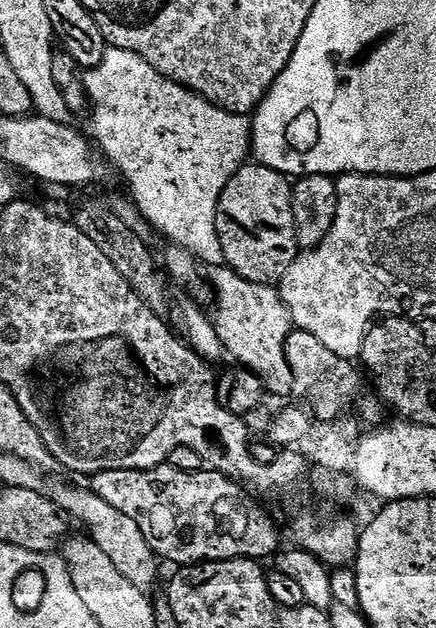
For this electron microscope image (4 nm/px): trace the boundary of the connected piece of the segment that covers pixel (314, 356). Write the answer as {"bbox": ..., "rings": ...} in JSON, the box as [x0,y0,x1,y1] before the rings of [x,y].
{"bbox":[286,329,361,422],"rings":[[[296,329],[288,336],[286,356],[287,372],[294,375],[295,396],[298,395],[305,401],[303,404],[317,422],[334,421],[345,416],[349,412],[348,404],[352,400],[353,404],[361,396],[361,370],[356,370],[349,358],[334,355],[334,351],[330,351],[330,347],[324,346],[317,337],[310,335],[310,331]]]}

